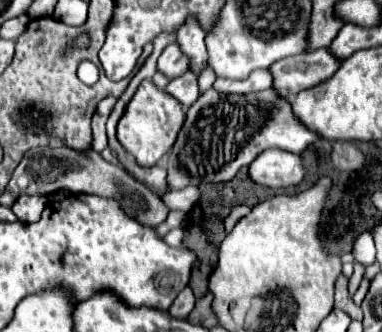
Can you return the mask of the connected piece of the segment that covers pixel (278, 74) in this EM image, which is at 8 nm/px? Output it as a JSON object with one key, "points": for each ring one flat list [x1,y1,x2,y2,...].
{"points":[[329,48,305,52,303,56,283,58,271,66,271,72,275,76,273,88,283,88,283,92,291,92,293,98,299,90,331,78,339,66,341,60,335,58]]}

